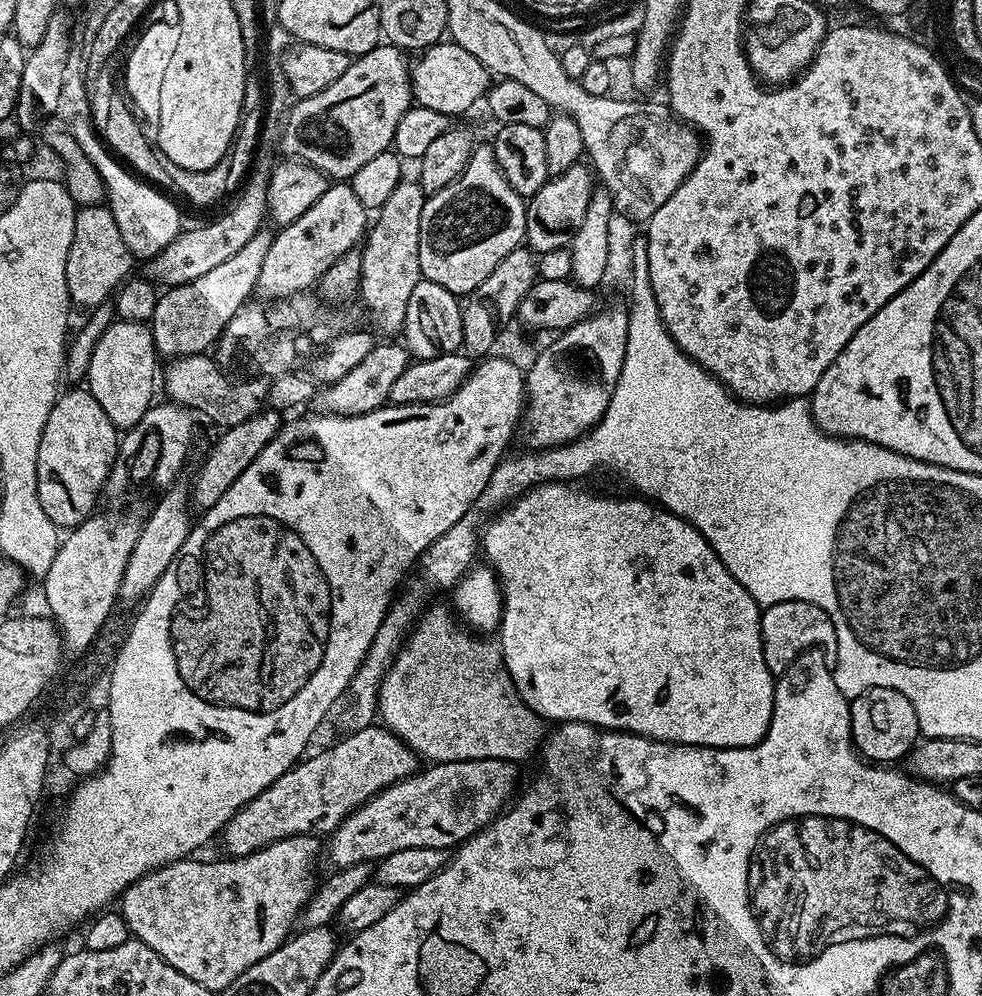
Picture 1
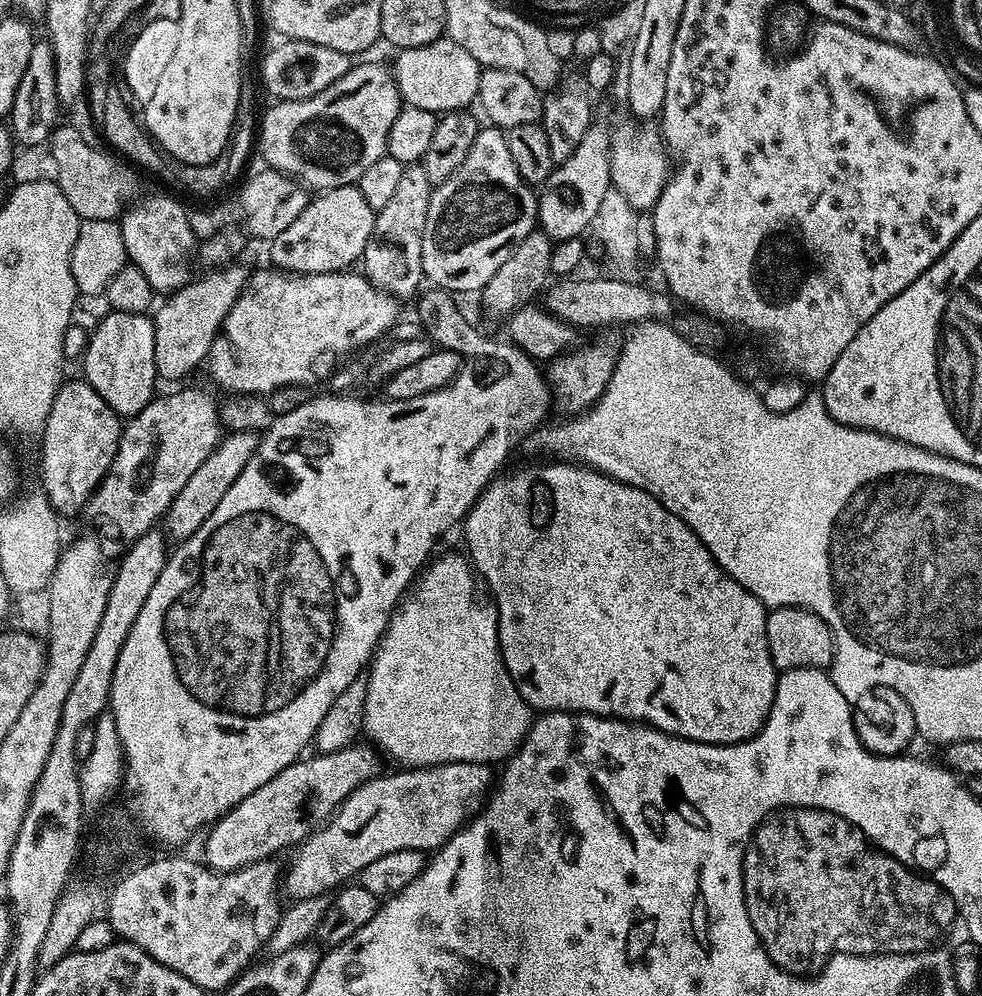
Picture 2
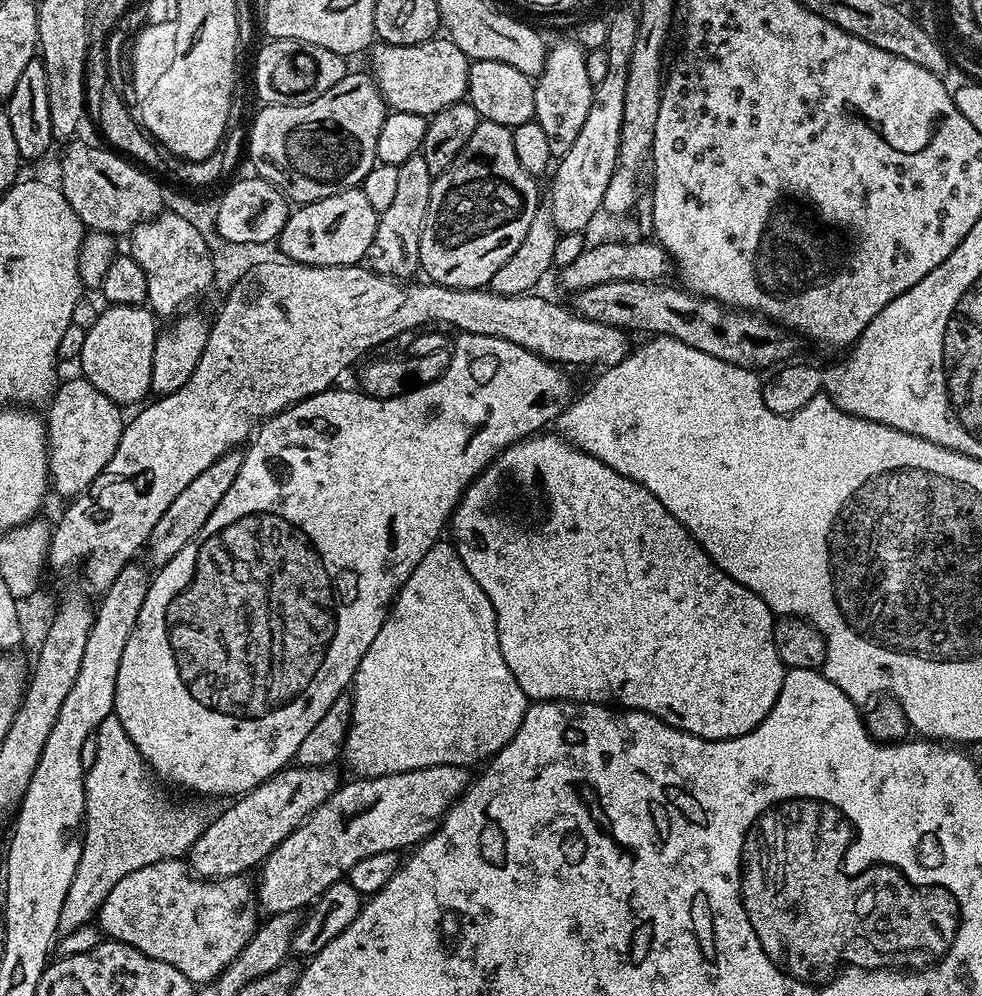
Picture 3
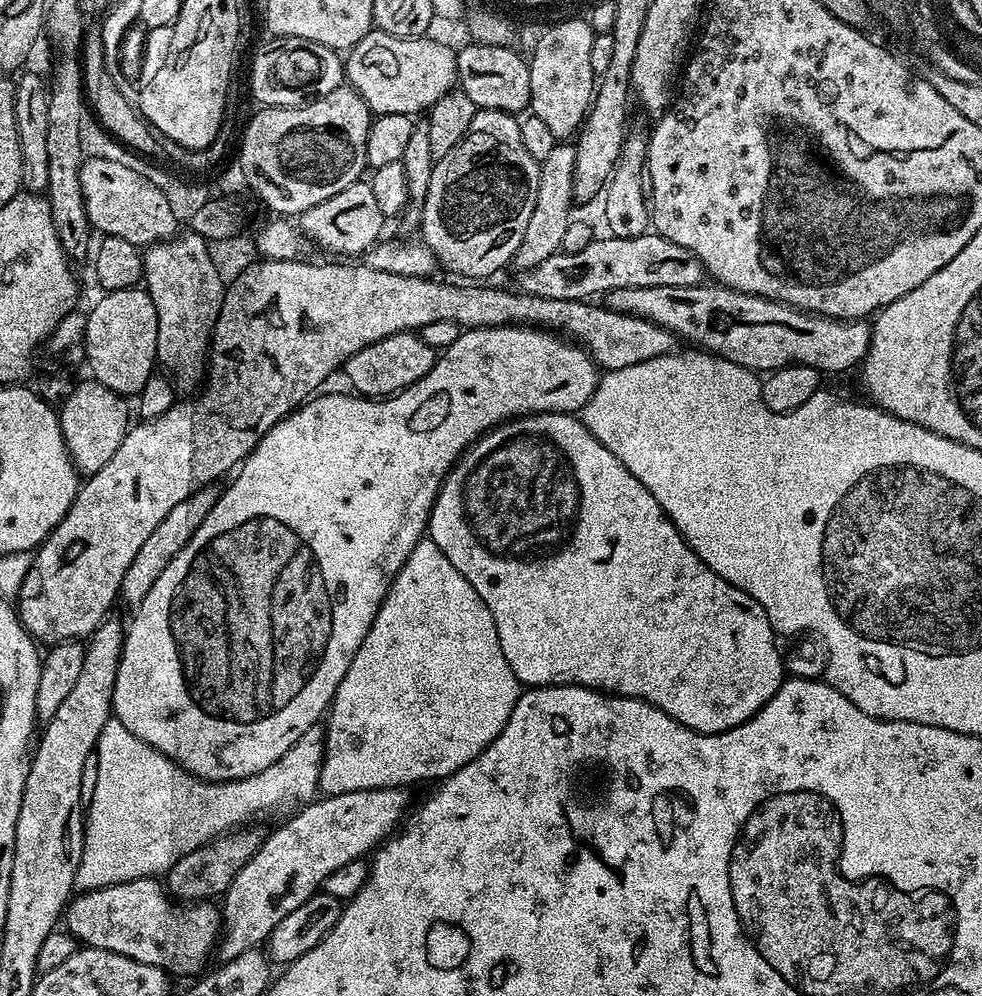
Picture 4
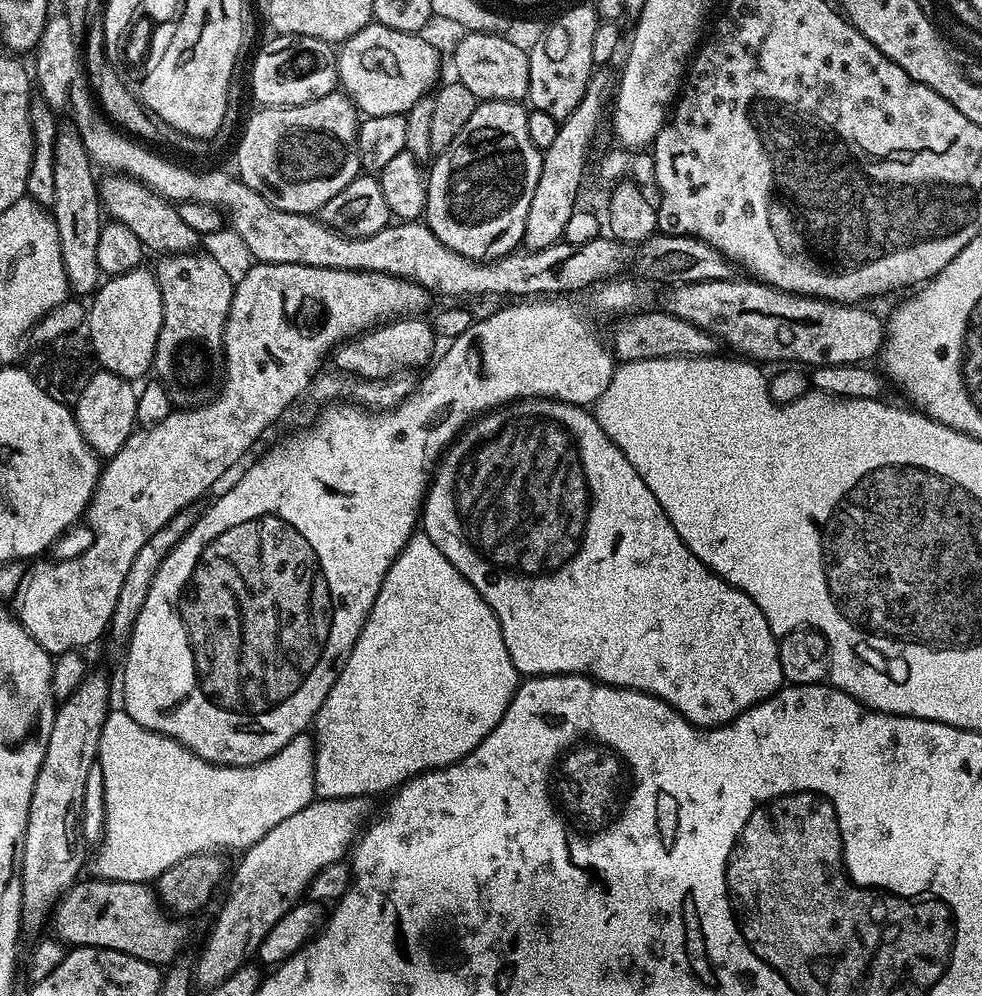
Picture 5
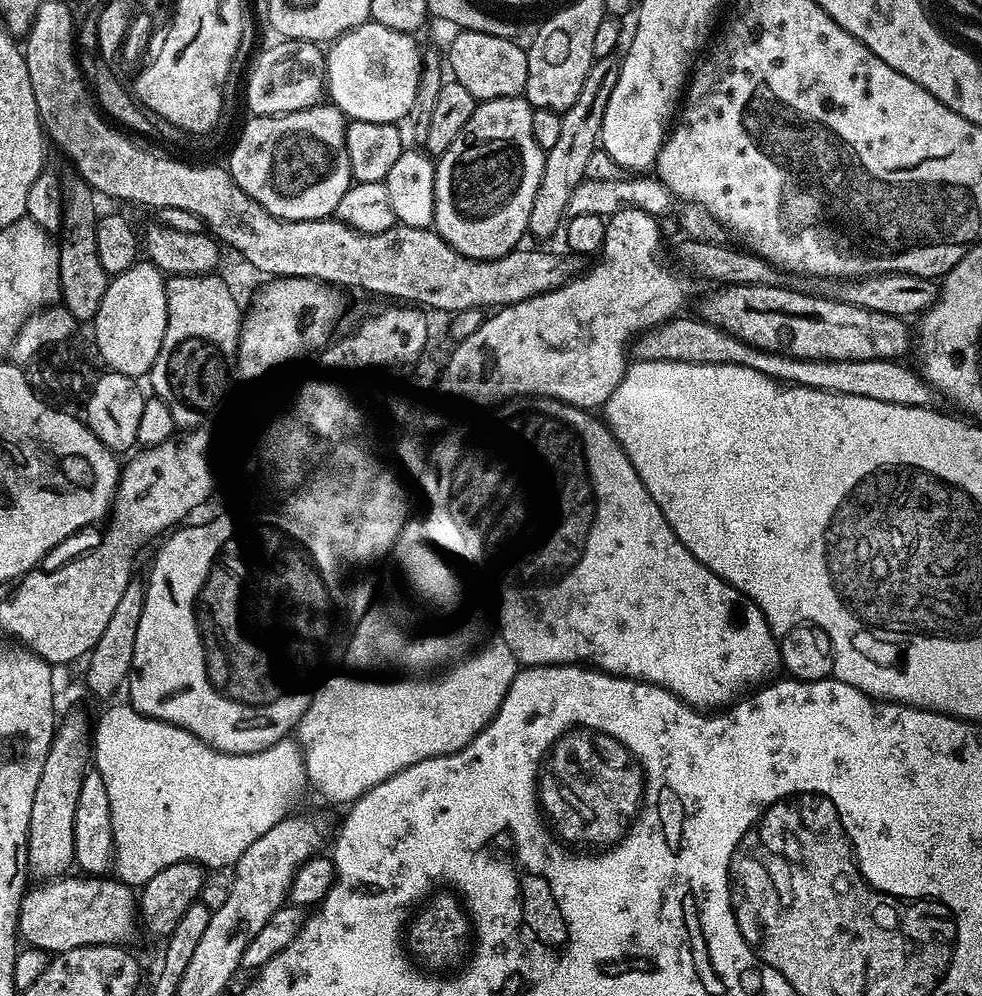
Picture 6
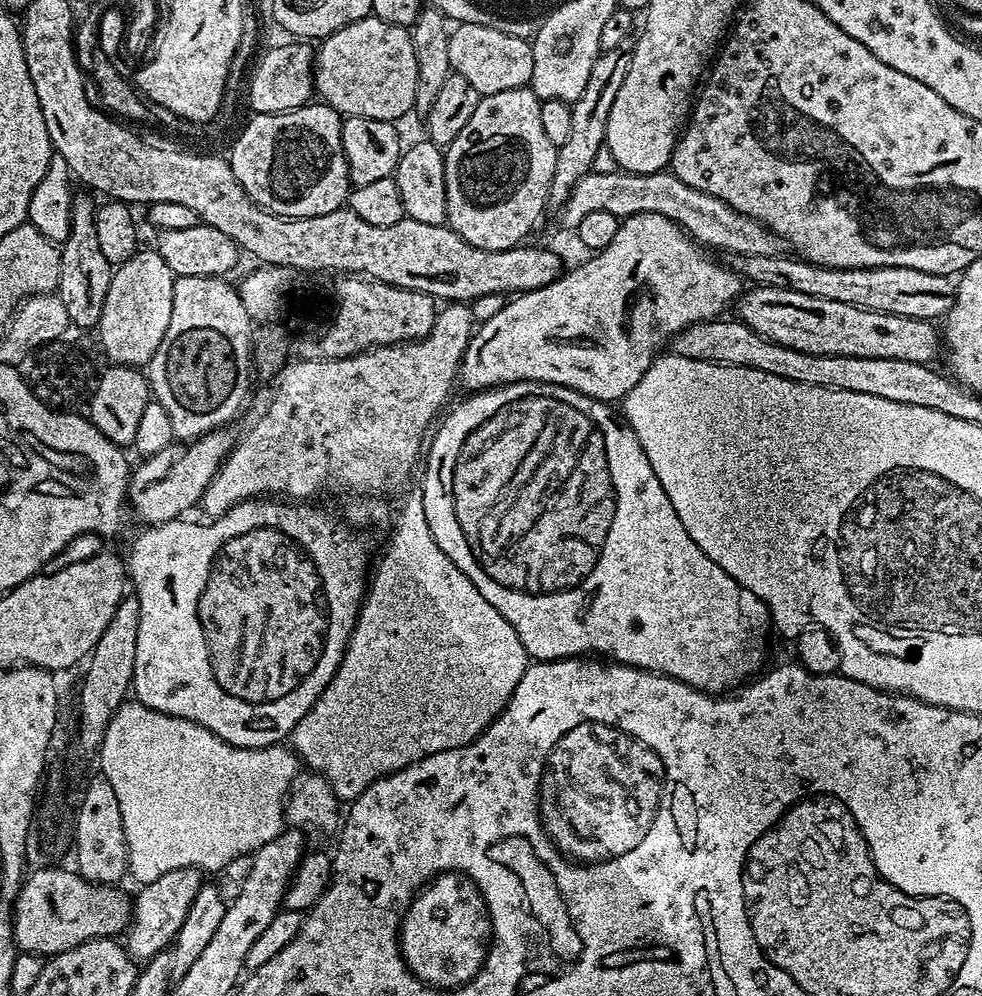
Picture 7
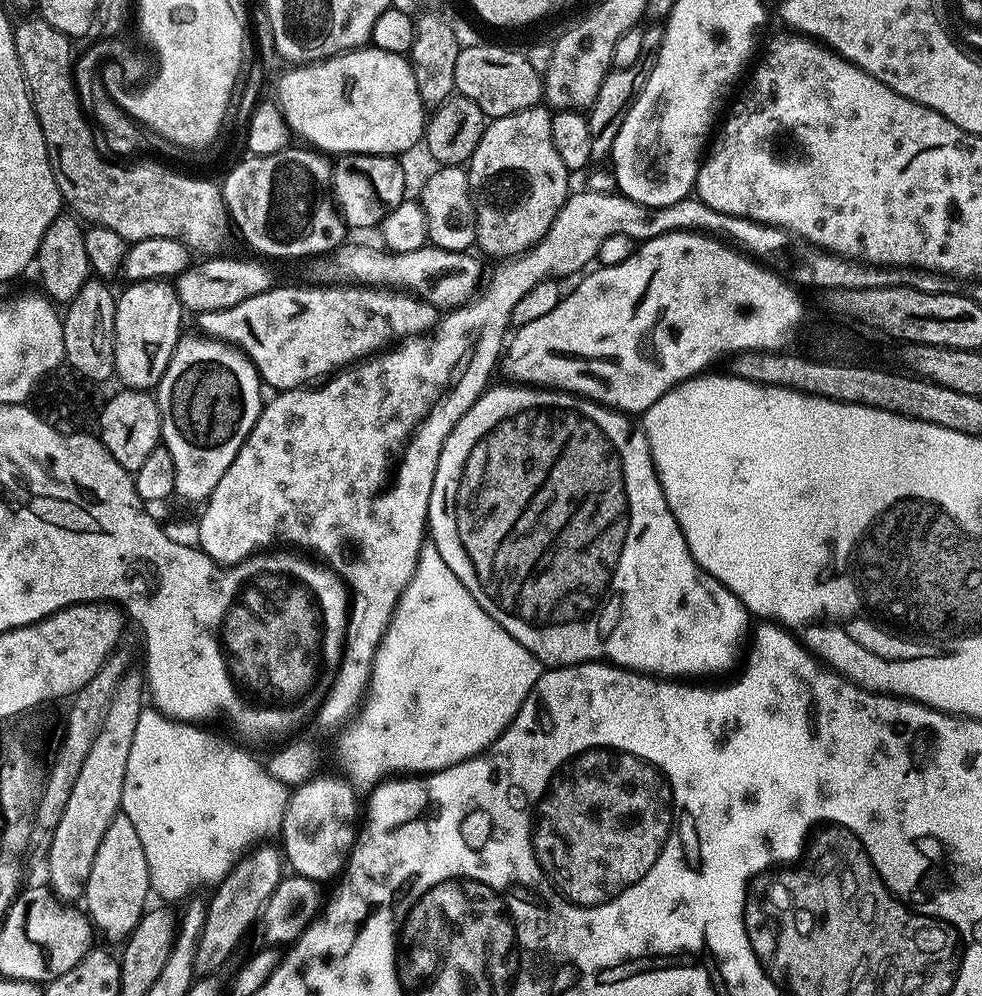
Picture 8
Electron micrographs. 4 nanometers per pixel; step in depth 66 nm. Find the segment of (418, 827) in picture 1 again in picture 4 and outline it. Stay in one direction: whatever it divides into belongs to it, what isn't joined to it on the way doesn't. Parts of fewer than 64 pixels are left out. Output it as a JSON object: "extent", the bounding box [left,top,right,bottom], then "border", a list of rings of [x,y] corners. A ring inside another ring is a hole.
{"extent":[223,786,408,945],"border":[[[400,786],[360,789],[357,792],[343,792],[337,796],[325,795],[323,798],[305,803],[303,805],[305,808],[297,816],[290,817],[281,828],[274,829],[268,837],[265,835],[261,839],[260,847],[255,854],[236,873],[232,885],[228,887],[223,897],[224,934],[236,936],[236,932],[248,932],[248,936],[252,936],[256,945],[265,941],[274,930],[274,926],[282,922],[286,914],[290,914],[290,910],[298,910],[302,902],[306,902],[323,889],[324,880],[330,878],[330,874],[334,874],[338,866],[346,866],[346,862],[367,857],[368,851],[371,853],[377,845],[387,841],[397,831],[396,823],[403,818],[404,807],[408,804],[404,792],[405,789]]]}

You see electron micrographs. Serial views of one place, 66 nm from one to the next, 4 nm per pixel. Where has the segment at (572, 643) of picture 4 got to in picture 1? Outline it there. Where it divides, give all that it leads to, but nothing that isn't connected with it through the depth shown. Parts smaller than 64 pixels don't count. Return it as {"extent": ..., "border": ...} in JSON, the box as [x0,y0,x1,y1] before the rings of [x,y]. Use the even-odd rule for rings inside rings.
{"extent":[482,478,777,748],"border":[[[553,478],[521,491],[515,500],[499,509],[483,525],[482,552],[488,555],[487,563],[496,573],[502,589],[498,643],[504,653],[504,665],[512,676],[518,695],[545,721],[581,720],[583,724],[594,724],[605,730],[634,732],[674,744],[748,748],[768,732],[776,707],[777,681],[768,668],[764,653],[761,605],[738,583],[732,569],[721,562],[720,555],[693,524],[689,524],[683,516],[676,516],[636,496],[603,496],[600,492],[591,492],[576,484],[563,484],[559,478]]]}

